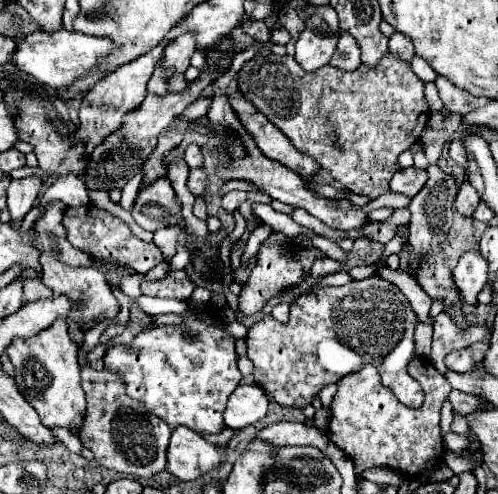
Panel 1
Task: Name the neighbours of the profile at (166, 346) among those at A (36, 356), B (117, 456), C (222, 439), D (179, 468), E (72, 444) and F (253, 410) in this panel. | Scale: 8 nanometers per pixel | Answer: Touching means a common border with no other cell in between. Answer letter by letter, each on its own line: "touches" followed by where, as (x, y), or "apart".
A: apart
B: touches (138, 399)
C: touches (213, 432)
D: touches (187, 427)
E: apart
F: touches (226, 405)

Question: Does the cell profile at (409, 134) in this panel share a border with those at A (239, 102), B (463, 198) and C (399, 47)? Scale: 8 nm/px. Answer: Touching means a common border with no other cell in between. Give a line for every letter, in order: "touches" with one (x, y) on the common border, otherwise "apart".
A: touches (276, 126)
B: apart
C: touches (398, 57)

